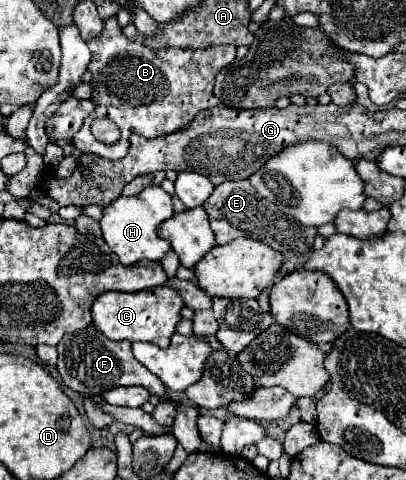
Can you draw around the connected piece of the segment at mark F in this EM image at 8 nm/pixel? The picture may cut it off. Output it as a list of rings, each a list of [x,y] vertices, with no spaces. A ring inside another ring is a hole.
[[[88,325],[76,333],[66,333],[62,341],[56,345],[60,357],[56,363],[56,369],[64,381],[66,387],[72,391],[78,391],[80,395],[96,397],[102,395],[106,389],[114,387],[128,387],[128,385],[142,385],[152,395],[158,395],[160,399],[168,399],[168,393],[160,379],[154,377],[144,365],[140,365],[134,355],[130,341],[108,341],[94,325]]]

